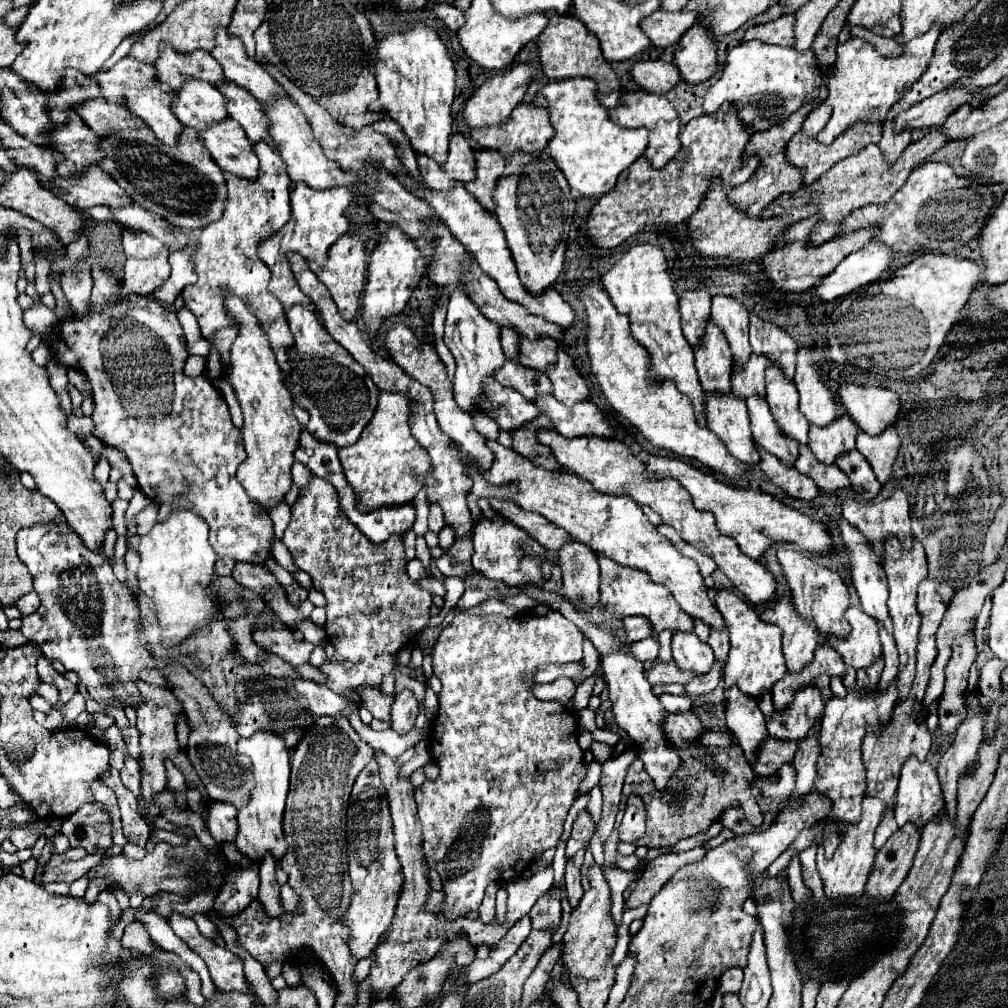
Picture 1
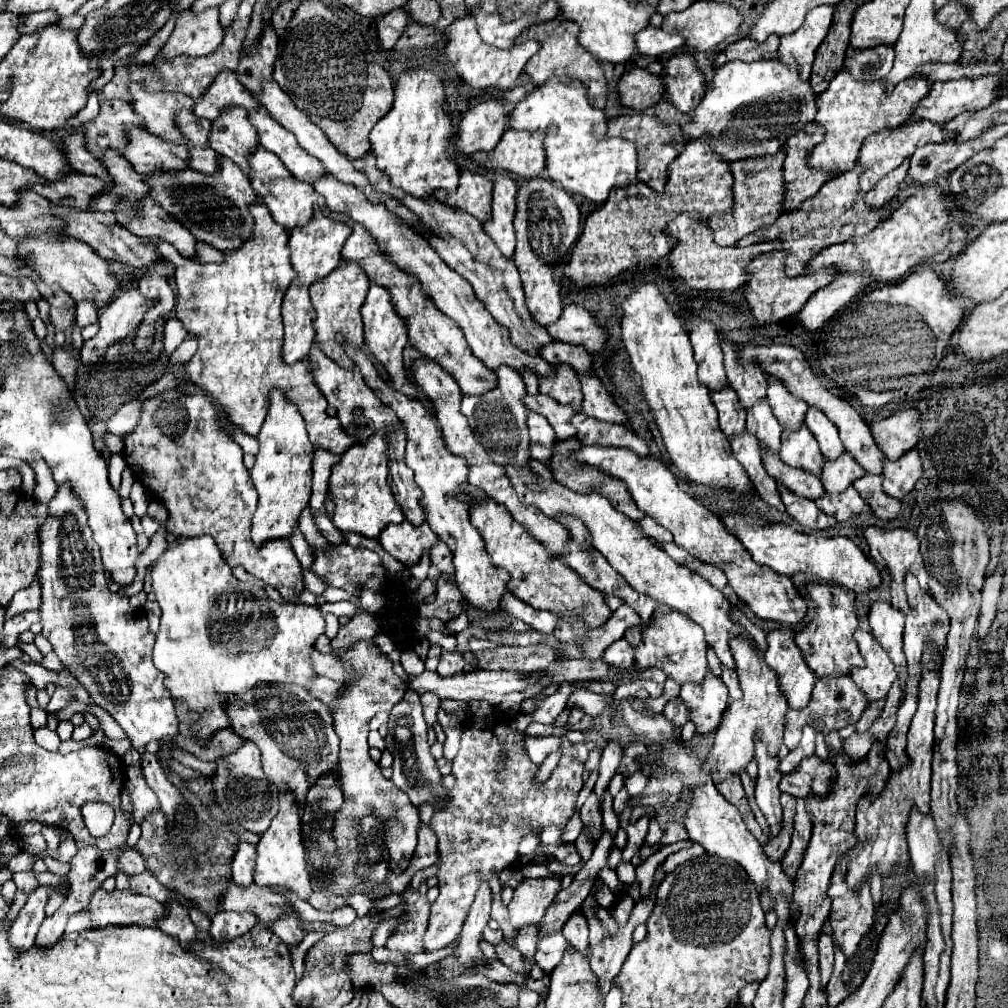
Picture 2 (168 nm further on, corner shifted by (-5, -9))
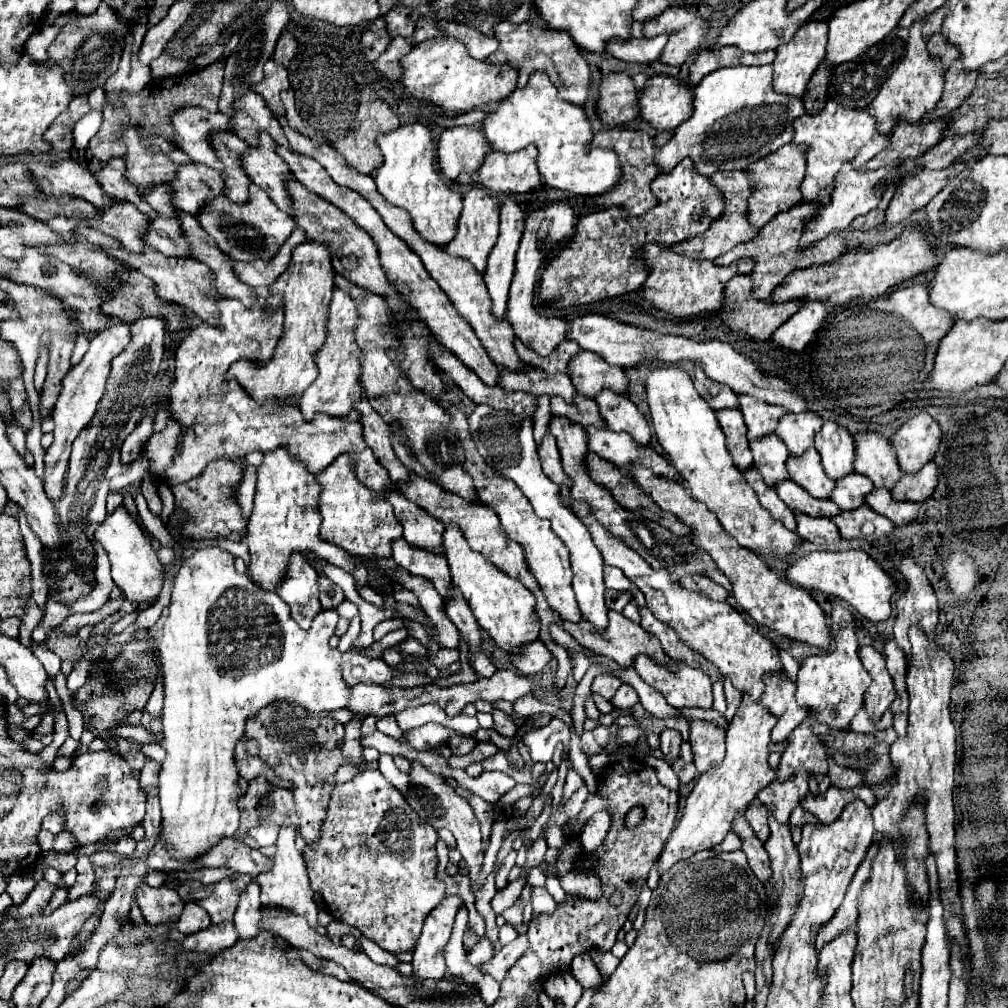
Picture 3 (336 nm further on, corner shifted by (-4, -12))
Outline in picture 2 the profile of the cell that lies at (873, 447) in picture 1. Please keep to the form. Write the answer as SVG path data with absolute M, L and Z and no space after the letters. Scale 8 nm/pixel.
M916 449L908 451L898 461L884 461L884 491L890 497L902 499L914 491L916 483L922 479L922 461Z

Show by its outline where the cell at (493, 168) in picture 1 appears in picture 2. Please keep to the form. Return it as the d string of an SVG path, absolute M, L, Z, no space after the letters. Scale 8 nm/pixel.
M498 173L494 179L492 199L492 221L484 223L484 231L492 237L504 257L512 259L516 235L514 235L514 213L516 213L518 187L506 173Z

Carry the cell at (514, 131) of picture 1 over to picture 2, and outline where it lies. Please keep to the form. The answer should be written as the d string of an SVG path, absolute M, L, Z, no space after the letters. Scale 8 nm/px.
M508 129L490 153L478 153L478 163L488 171L508 171L524 179L544 171L544 133Z

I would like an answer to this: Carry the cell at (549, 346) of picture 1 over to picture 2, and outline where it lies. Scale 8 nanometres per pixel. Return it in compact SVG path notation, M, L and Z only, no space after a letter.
M558 365L554 369L556 369L556 379L540 379L540 393L554 397L562 405L578 409L578 405L582 405L578 373L570 365Z

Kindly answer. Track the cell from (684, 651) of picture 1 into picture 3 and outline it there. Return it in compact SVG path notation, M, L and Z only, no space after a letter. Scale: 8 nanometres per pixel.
M693 720L689 724L689 742L699 774L705 772L705 768L719 764L721 756L725 756L725 734L727 730L723 726L709 720Z

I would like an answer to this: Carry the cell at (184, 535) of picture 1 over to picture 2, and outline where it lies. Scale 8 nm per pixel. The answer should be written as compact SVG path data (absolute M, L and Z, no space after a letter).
M210 535L182 539L176 549L164 551L152 569L152 587L162 609L154 645L154 665L164 673L164 685L170 695L182 701L188 711L204 715L190 725L198 741L208 741L216 731L228 729L226 707L230 699L260 683L296 683L310 689L310 681L316 677L310 665L310 653L318 637L324 635L324 615L310 605L274 603L268 599L264 587L238 581Z

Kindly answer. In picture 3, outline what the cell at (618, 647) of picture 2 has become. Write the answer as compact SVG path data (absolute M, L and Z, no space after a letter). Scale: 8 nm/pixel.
M599 674L599 676L593 680L591 690L597 692L597 694L601 694L601 696L605 696L607 700L611 700L613 692L617 692L617 688L619 688L621 684L623 684L621 678L615 676L615 674Z

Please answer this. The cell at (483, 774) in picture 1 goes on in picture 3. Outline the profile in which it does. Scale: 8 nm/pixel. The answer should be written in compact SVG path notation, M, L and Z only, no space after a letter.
M447 896L425 920L421 938L413 950L413 968L417 978L443 978L445 958L443 950L451 936L451 924L461 908L461 896Z

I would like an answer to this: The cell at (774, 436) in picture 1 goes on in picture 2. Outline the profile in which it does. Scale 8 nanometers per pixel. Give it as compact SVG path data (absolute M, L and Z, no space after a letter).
M762 449L762 461L764 461L764 467L770 473L770 477L774 477L776 483L786 485L786 489L790 489L792 493L808 497L812 501L822 497L824 487L816 475L812 475L804 469L788 467L778 455L772 455L766 449Z

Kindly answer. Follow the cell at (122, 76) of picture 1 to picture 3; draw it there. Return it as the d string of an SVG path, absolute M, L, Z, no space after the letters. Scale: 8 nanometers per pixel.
M185 106L171 114L171 124L173 124L173 142L177 144L179 150L183 150L191 160L221 170L221 162L217 160L217 156L213 156L213 148L209 148L205 132L213 132L213 128L229 128L225 114L221 112L211 114L205 108Z

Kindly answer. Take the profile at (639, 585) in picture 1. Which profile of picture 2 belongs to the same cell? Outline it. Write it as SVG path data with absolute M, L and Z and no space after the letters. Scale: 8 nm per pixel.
M660 605L654 613L654 619L650 625L638 625L630 627L624 635L636 649L634 663L640 671L648 667L662 669L670 679L674 679L678 685L684 683L702 683L708 673L708 661L706 661L706 649L708 643L704 641L704 631L682 617L682 613L668 609L666 605Z

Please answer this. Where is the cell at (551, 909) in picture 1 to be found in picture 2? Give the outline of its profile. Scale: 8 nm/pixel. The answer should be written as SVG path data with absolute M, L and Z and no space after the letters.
M552 933L546 935L538 941L538 953L536 953L536 963L544 973L554 971L554 967L562 961L564 953L572 953L572 945L564 939L562 933Z

